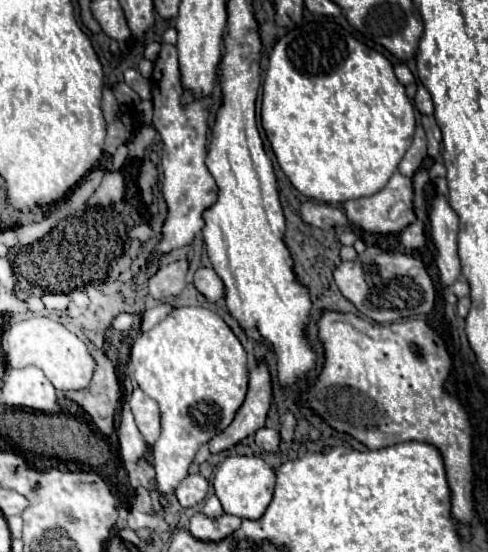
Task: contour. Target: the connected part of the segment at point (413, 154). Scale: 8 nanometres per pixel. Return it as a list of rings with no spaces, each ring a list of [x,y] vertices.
[[[418,125],[416,129],[416,135],[414,135],[414,141],[412,141],[412,147],[406,151],[404,159],[400,161],[400,173],[406,175],[406,177],[412,177],[416,173],[416,169],[420,167],[422,159],[426,157],[426,133],[424,129]]]

